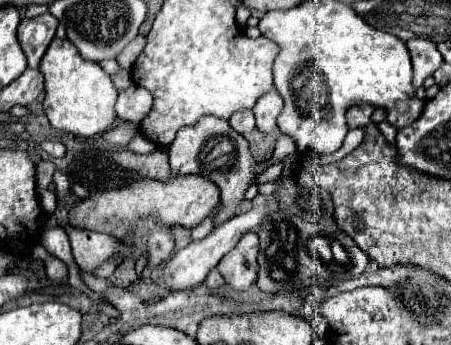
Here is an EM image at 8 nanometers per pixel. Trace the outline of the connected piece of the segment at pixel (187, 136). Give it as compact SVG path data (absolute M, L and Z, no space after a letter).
M204 116L200 118L198 124L178 130L176 140L168 146L168 154L170 154L172 172L180 176L188 176L188 174L204 176L212 180L216 186L220 186L222 206L220 206L220 212L214 216L214 228L218 228L222 222L236 216L236 210L240 208L252 180L272 164L272 162L266 162L266 164L256 162L250 154L246 138L234 132L226 120L216 116Z

